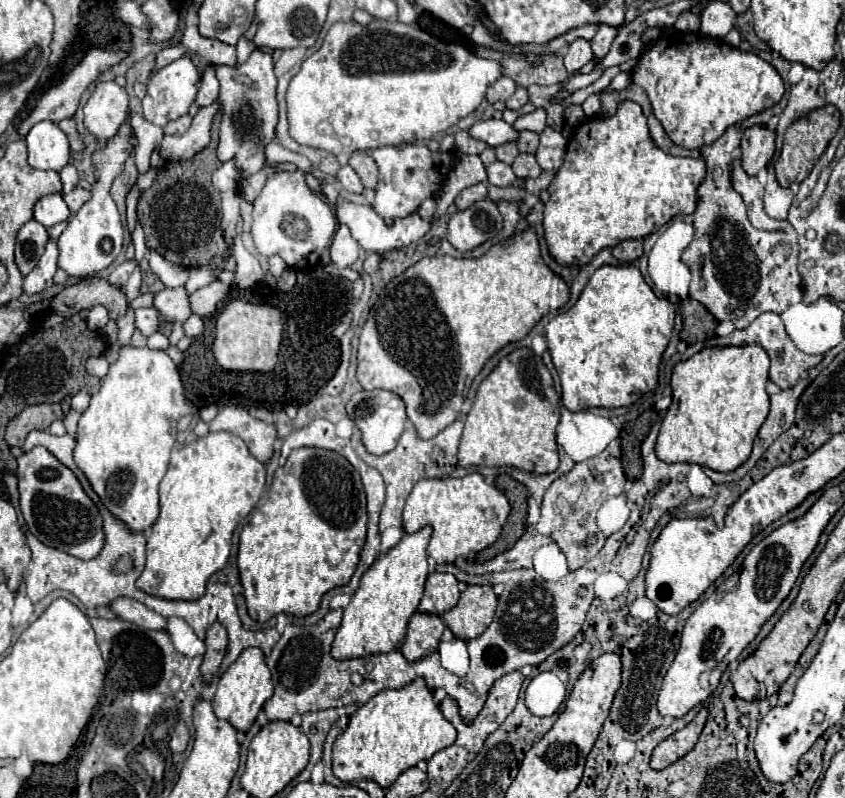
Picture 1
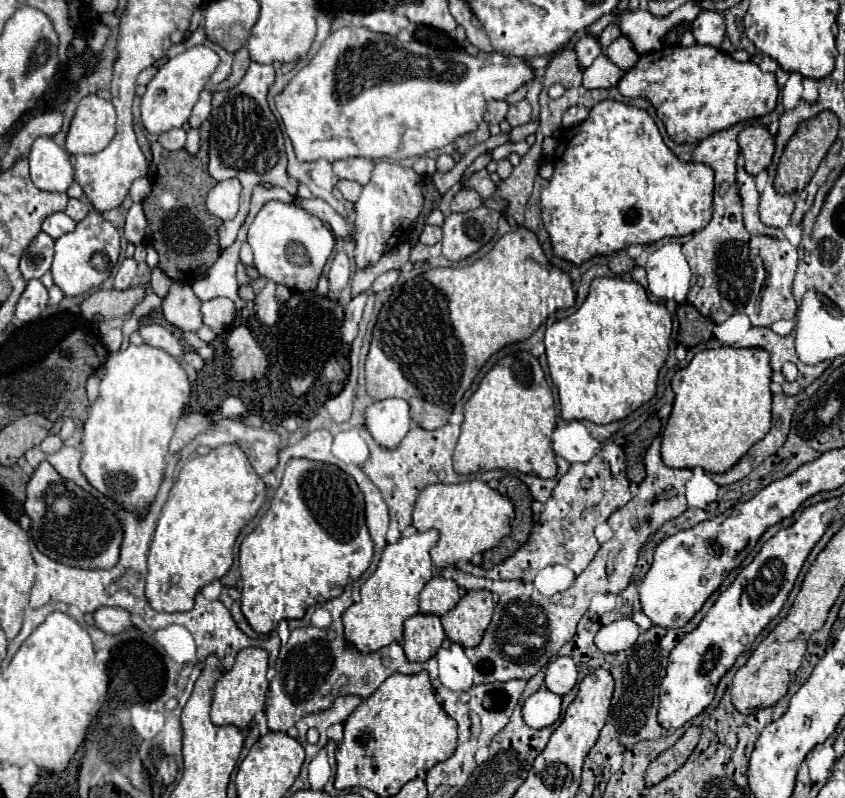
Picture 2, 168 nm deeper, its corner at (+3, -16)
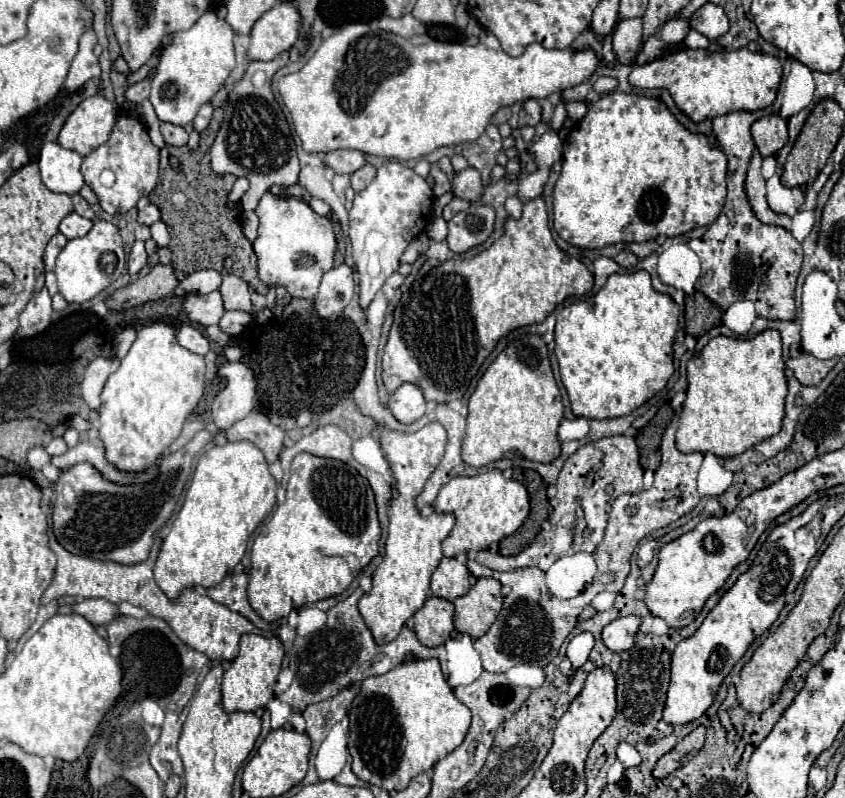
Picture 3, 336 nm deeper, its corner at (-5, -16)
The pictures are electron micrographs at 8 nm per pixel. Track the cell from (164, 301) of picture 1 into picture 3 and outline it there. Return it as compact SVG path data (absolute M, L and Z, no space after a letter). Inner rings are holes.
M213 290L209 294L205 294L205 296L189 294L185 298L185 302L183 302L183 310L193 322L199 322L201 326L219 324L221 316L225 314L223 298L221 298L219 290Z

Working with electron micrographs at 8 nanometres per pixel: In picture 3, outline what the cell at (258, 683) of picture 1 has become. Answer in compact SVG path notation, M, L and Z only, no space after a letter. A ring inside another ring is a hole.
M243 634L239 642L239 654L223 674L225 712L255 712L259 708L265 708L273 696L273 686L281 670L283 654L283 642L277 636Z

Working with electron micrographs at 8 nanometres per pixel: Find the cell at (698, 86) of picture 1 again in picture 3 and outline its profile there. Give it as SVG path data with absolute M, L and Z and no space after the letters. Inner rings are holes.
M739 48L731 52L709 52L709 50L689 50L665 54L645 66L633 66L629 74L629 84L635 88L667 88L675 104L691 116L693 122L705 118L715 118L735 110L761 110L773 104L777 96L777 86L781 82L781 64L771 54L751 52L749 48Z

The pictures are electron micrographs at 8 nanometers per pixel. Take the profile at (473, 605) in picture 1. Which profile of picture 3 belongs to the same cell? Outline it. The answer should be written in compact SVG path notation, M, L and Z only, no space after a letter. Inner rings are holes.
M479 578L465 596L455 598L455 628L473 638L483 636L495 622L503 594L501 584L495 578Z

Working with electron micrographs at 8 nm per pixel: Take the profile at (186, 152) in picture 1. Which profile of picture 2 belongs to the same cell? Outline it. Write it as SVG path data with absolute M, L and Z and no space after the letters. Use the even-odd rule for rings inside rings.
M191 128L191 130L187 132L187 144L185 144L185 150L187 150L187 154L191 154L191 156L195 156L195 154L199 152L199 130Z

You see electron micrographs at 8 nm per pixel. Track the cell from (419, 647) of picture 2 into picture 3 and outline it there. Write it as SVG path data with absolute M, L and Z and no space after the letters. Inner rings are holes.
M439 596L425 600L423 608L413 614L413 628L425 646L443 644L453 630L453 602Z

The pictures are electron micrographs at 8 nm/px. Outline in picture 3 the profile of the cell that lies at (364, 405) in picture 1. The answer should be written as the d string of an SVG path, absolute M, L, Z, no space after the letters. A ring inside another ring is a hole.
M401 384L389 398L387 406L395 414L395 418L403 424L411 424L419 420L427 410L427 400L423 396L423 390L417 384Z

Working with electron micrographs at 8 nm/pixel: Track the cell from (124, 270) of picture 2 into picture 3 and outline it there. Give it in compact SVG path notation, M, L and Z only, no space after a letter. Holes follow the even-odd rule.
M135 240L131 254L129 254L129 274L137 274L143 266L147 264L147 252L145 252L145 242Z

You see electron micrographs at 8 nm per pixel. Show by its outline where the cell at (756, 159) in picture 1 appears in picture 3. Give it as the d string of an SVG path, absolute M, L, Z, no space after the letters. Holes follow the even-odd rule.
M769 114L753 122L751 134L761 156L771 156L777 154L787 142L787 122L779 114Z

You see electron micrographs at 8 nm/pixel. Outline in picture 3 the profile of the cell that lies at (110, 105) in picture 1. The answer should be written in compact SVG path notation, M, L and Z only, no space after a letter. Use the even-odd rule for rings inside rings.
M103 96L87 98L69 114L57 142L67 150L75 150L81 156L87 156L109 138L115 120L115 102L109 102Z

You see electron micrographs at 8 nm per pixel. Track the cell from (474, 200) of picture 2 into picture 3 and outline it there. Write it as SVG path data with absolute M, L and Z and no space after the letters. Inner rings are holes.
M465 168L461 172L455 172L455 176L451 178L451 188L453 194L465 200L479 200L483 194L483 184L481 184L481 176L479 172L475 172L475 168Z

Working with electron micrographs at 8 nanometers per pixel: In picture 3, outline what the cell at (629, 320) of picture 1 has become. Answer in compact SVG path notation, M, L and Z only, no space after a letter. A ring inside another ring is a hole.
M647 270L613 274L595 296L565 306L557 316L555 354L573 414L599 420L627 416L651 396L661 392L673 374L673 342L677 322L679 306L669 294L661 294L651 286Z

